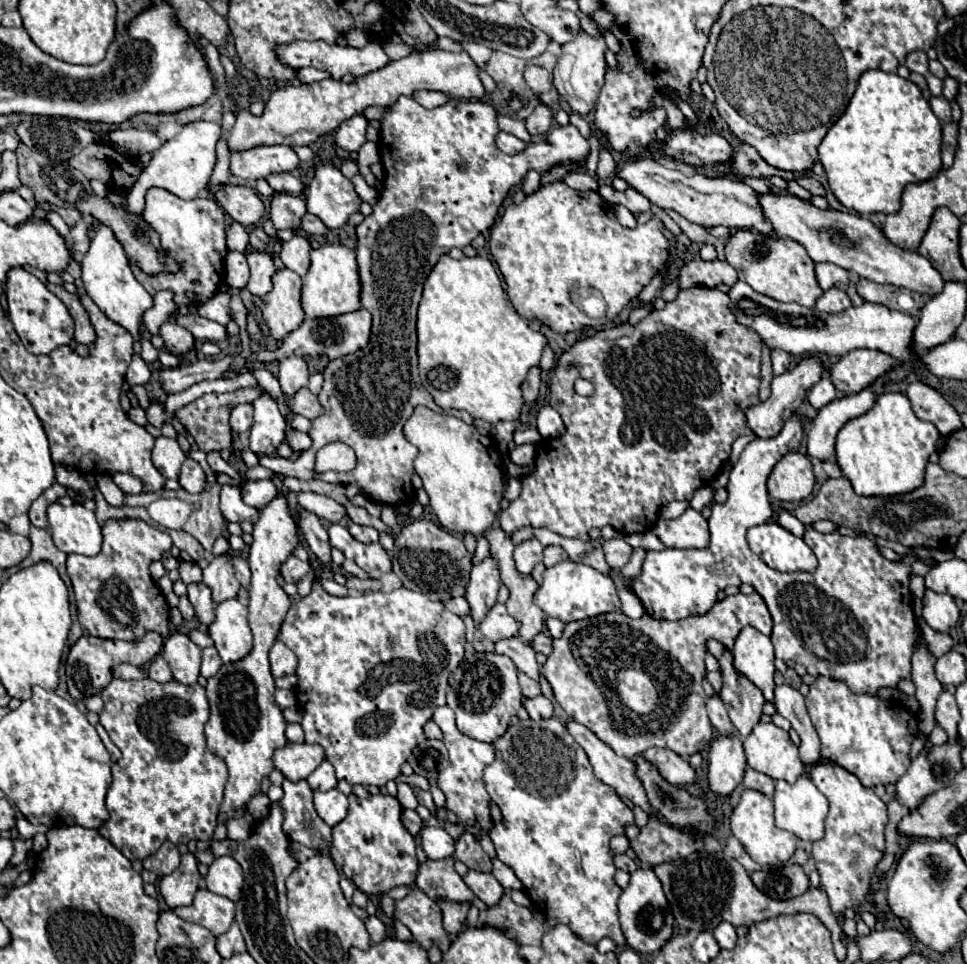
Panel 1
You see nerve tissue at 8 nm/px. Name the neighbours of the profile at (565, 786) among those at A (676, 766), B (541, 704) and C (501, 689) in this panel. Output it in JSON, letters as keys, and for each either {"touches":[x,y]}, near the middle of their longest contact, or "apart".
{"A":"apart","B":{"touches":[541,718]},"C":{"touches":[501,735]}}

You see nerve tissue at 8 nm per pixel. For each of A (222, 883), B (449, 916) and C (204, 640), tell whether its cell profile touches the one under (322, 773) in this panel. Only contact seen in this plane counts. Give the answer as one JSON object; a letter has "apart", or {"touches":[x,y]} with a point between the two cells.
{"A":"apart","B":"apart","C":"apart"}

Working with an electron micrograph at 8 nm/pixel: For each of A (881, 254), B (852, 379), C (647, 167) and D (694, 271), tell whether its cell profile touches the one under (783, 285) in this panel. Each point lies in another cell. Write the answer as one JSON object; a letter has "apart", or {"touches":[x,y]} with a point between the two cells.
{"A":{"touches":[799,244]},"B":"apart","C":{"touches":[765,233]},"D":{"touches":[733,268]}}

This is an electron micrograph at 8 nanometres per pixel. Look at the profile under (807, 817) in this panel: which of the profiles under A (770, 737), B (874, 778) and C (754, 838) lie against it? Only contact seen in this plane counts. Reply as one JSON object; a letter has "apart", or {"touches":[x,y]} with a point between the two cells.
{"A":{"touches":[789,782]},"B":"apart","C":{"touches":[778,826]}}

